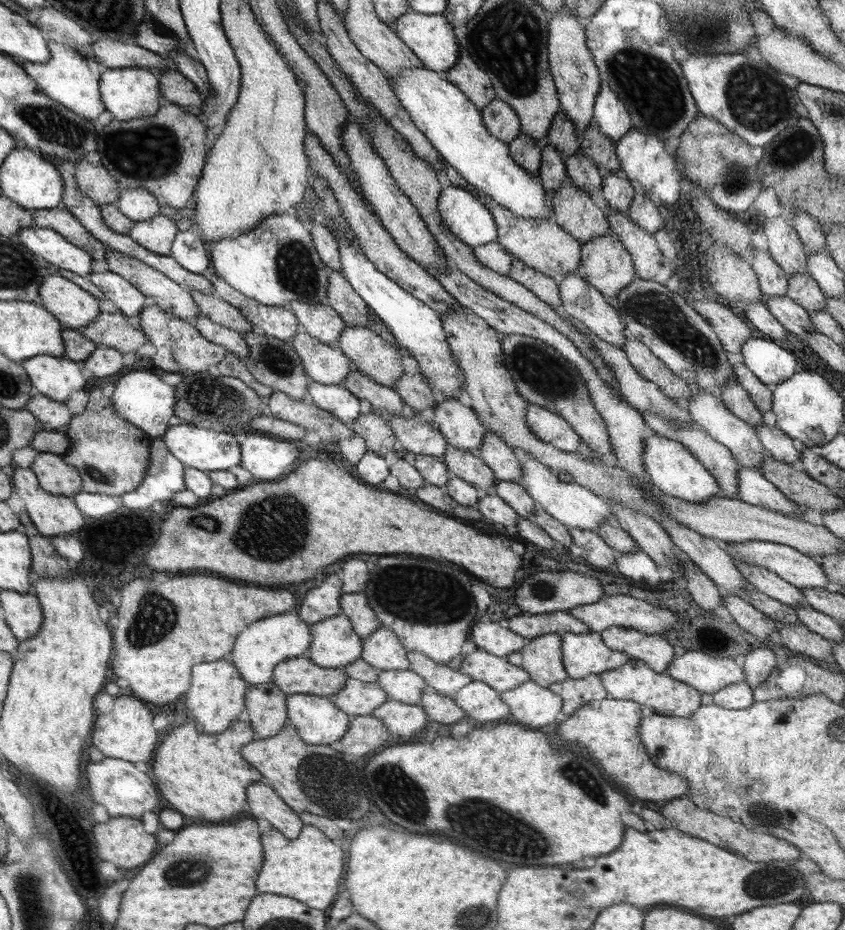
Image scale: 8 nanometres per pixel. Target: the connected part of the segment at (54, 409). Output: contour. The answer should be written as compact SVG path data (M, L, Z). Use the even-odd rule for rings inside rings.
M40 393L27 402L26 408L41 420L46 430L64 430L73 417L65 402L56 402Z

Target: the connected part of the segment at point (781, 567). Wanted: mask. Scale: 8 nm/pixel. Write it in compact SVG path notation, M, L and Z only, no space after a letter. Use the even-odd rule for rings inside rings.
M756 540L744 543L726 543L722 546L735 560L743 560L747 564L756 564L762 568L767 568L796 588L826 588L829 584L829 578L824 574L823 566L819 563L819 560L802 554L799 550L790 546L775 544L774 542L758 542Z

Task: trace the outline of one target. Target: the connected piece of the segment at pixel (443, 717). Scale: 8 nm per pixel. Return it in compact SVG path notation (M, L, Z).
M431 686L423 690L423 698L420 704L427 714L430 714L434 724L454 724L465 720L467 714L452 698L441 695Z

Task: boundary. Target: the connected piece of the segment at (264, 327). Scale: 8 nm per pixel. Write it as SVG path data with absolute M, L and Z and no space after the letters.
M216 275L211 282L215 287L215 295L238 309L264 334L272 335L284 342L291 342L302 329L302 324L293 311L280 306L264 306L263 303L239 290L225 279Z

